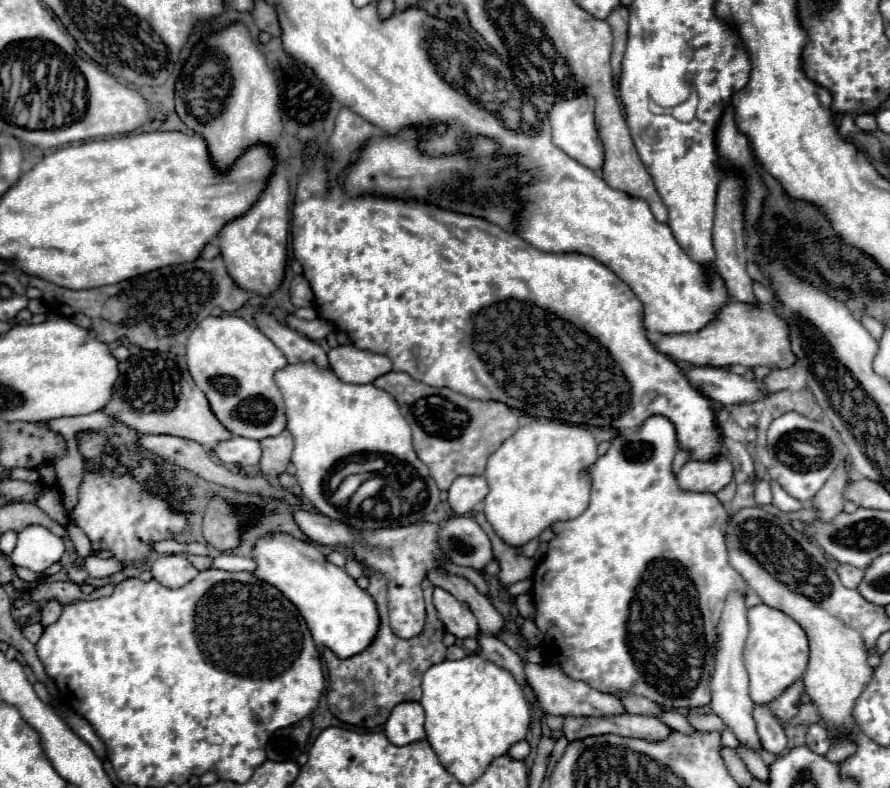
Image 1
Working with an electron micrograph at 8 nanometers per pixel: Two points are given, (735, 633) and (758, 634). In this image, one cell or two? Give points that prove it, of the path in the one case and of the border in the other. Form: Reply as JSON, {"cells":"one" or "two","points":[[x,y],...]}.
{"cells":"two","points":[[748,608],[748,637],[746,638],[746,645],[744,650],[744,664],[749,678],[749,695],[751,696],[751,699],[754,701],[754,704]]}

